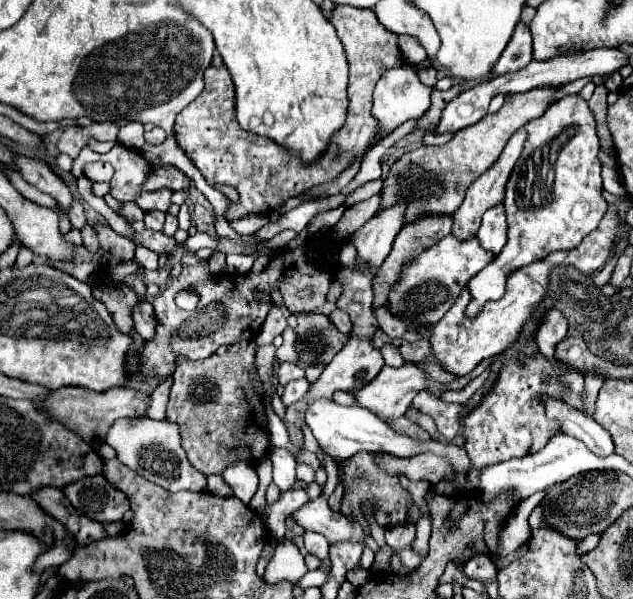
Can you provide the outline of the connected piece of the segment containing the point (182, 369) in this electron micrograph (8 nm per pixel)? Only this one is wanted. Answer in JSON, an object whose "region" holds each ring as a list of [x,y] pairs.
{"region":[[[241,340],[237,344],[231,344],[227,354],[224,353],[223,356],[213,354],[205,360],[177,358],[177,368],[173,372],[173,386],[167,406],[167,420],[179,424],[181,446],[187,452],[189,462],[203,474],[221,474],[235,460],[247,460],[255,464],[255,460],[261,460],[261,456],[267,454],[269,432],[267,422],[263,418],[265,408],[253,384],[249,382],[249,372],[255,362],[255,348],[255,342]]]}

